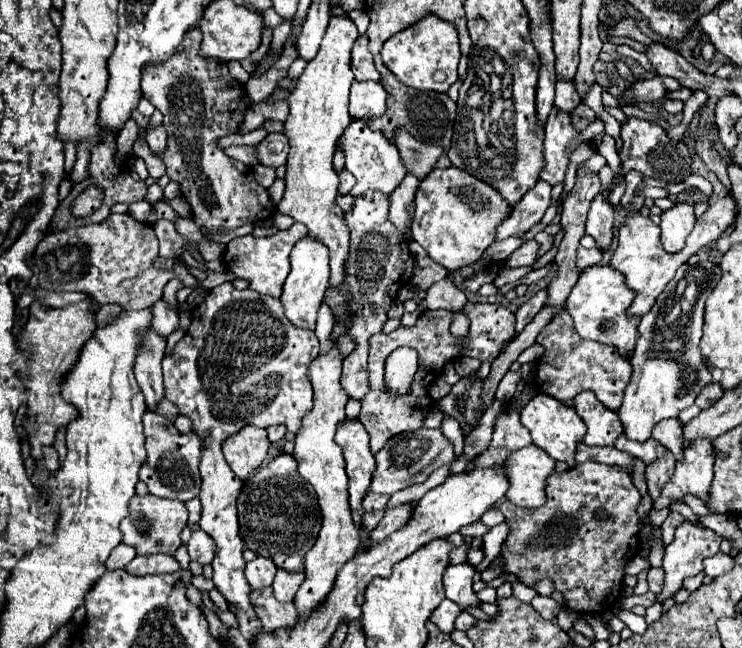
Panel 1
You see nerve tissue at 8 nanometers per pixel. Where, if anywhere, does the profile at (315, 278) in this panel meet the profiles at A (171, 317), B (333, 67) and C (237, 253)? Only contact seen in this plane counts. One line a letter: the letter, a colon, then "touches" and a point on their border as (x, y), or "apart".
A: apart
B: touches (328, 254)
C: touches (289, 264)

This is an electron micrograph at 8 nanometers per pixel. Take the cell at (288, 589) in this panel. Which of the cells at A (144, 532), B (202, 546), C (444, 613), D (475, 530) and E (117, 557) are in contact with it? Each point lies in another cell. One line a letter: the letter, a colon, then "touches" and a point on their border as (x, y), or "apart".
A: apart
B: apart
C: apart
D: apart
E: apart

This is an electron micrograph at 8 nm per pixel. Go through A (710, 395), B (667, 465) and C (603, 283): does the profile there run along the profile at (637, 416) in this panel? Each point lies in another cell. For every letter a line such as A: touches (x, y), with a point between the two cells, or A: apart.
A: touches (699, 392)
B: apart
C: touches (637, 338)

